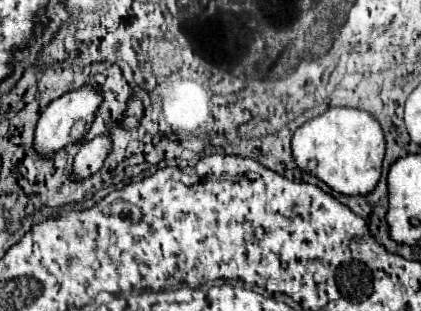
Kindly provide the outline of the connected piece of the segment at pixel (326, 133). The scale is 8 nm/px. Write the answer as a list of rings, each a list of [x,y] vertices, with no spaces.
[[[332,107],[294,131],[292,155],[302,171],[324,181],[332,191],[342,195],[366,195],[376,187],[380,179],[384,159],[384,133],[378,121],[366,111]]]

